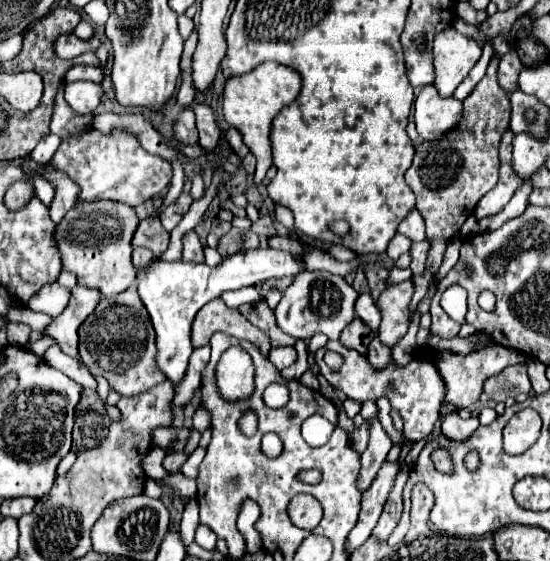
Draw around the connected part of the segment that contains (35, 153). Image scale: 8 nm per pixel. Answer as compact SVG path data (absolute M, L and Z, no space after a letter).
M48 134L44 140L40 140L40 144L32 150L32 154L30 154L30 158L34 160L34 162L38 162L38 164L46 164L52 156L54 156L54 152L56 152L56 148L60 146L60 138L56 136L56 134Z

